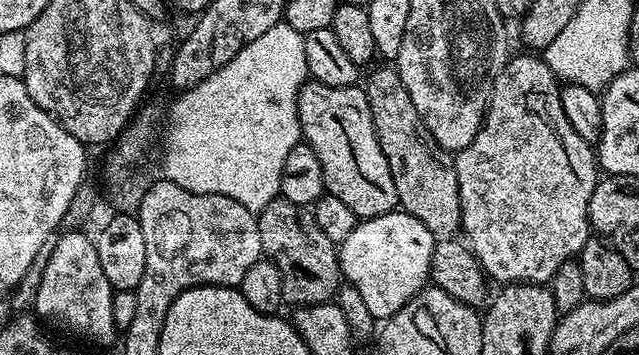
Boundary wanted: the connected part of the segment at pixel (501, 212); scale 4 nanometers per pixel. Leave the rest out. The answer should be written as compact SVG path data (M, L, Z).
M513 55L498 74L498 78L494 78L494 86L488 99L488 109L484 115L484 125L478 130L474 142L470 142L470 146L466 146L460 152L455 153L454 156L456 173L458 174L460 209L462 210L460 226L463 239L472 249L480 267L484 269L485 277L492 282L497 280L497 285L500 286L505 284L547 285L554 278L558 266L562 266L562 262L579 257L582 246L586 246L586 242L590 238L588 207L590 206L590 194L594 194L598 183L598 175L596 176L598 161L594 155L593 145L580 138L577 131L566 120L566 114L563 113L563 106L560 101L561 85L558 83L557 76L539 55L528 55L532 56Z

